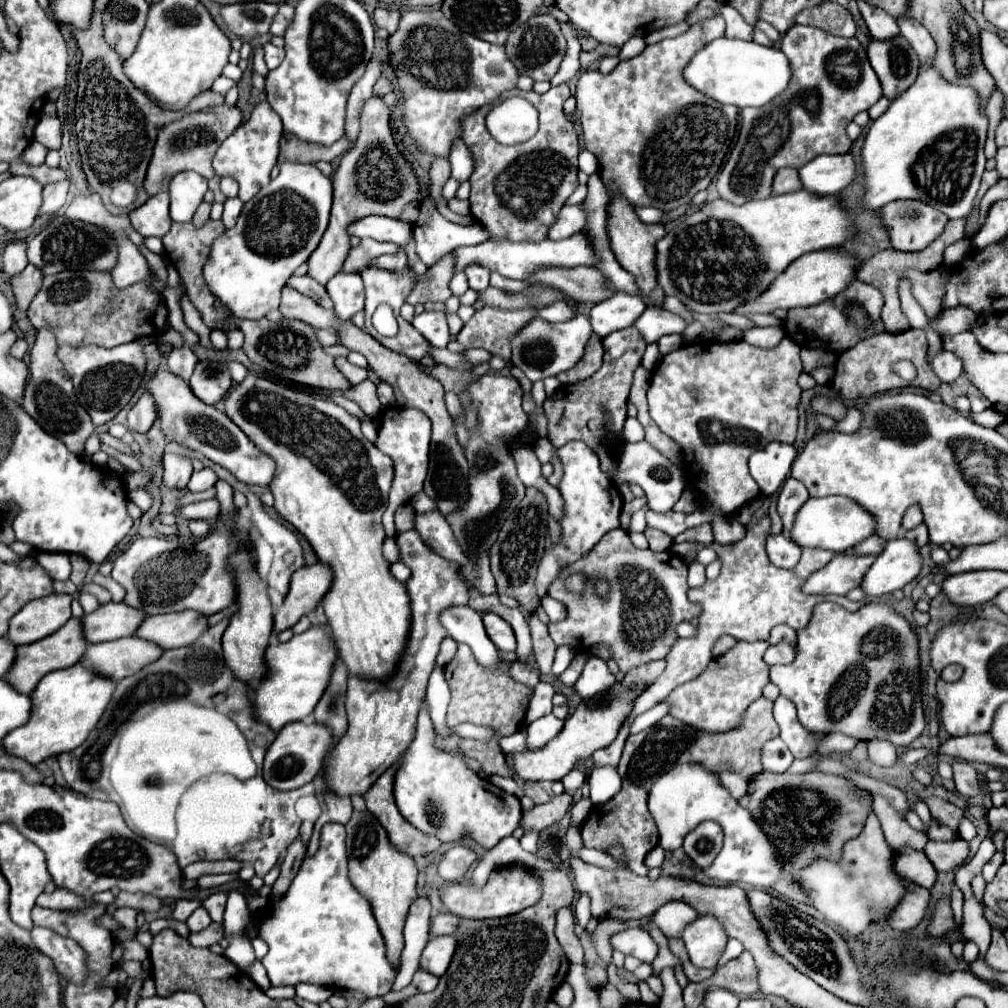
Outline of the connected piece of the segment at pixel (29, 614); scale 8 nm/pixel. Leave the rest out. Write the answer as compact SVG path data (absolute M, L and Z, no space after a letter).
M53 593L45 599L29 601L9 621L9 631L5 637L15 645L29 645L55 633L71 619L71 601L71 595L59 593Z

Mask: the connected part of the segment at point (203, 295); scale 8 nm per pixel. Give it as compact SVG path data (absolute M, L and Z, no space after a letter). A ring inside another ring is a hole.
M207 221L201 229L193 227L193 223L173 223L171 231L163 237L163 245L165 245L165 253L169 257L169 261L175 265L175 269L179 271L183 283L185 283L185 289L187 289L187 295L191 299L191 303L197 307L197 311L201 313L205 325L209 329L221 329L223 321L227 321L231 315L229 315L229 309L221 303L217 303L217 297L209 291L205 279L203 279L203 265L205 265L205 259L209 257L209 245L213 243L213 239L217 239L221 233L225 231L225 225L223 221Z

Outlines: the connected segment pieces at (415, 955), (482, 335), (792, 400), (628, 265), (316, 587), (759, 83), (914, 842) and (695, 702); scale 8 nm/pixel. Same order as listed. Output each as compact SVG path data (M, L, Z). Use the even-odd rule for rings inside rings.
M417 899L411 905L411 911L405 923L405 949L401 955L401 969L393 983L393 991L403 989L419 967L421 951L429 941L429 919L431 919L429 913L431 913L429 899Z
M483 307L463 325L457 341L463 343L467 349L483 347L491 355L501 355L509 359L509 337L517 335L517 331L535 317L537 309L501 311L499 307Z
M785 337L773 349L759 349L745 341L737 343L689 343L683 349L671 351L665 355L651 379L651 387L647 391L649 415L657 423L657 427L675 439L675 443L683 451L683 471L689 485L701 495L701 505L695 513L682 514L669 511L657 514L647 511L647 525L655 527L671 537L683 533L685 529L697 527L701 523L711 523L713 515L731 515L741 509L745 503L759 495L757 483L749 475L747 461L751 453L763 449L773 441L793 445L797 435L797 403L801 397L801 387L797 385L797 377L801 375L803 365L799 359L799 345Z
M609 191L609 223L607 223L607 231L611 237L611 251L615 253L619 265L629 271L635 279L637 285L641 287L641 291L653 301L653 303L661 303L665 293L661 291L659 283L657 283L657 267L655 267L655 257L657 257L657 239L661 239L661 235L665 235L665 227L655 223L655 225L647 225L643 221L637 219L633 207L625 201L625 197L621 197L619 193L611 193Z
M317 561L313 565L305 565L291 577L291 589L275 615L275 631L273 635L293 627L303 615L315 611L325 593L333 583L333 571L329 565Z
M721 37L703 47L691 59L691 63L685 67L685 79L719 103L729 103L739 109L763 107L785 91L791 79L791 67L785 53L777 47L763 47L755 41Z
M879 795L873 797L873 811L875 811L875 815L883 827L883 833L885 833L889 847L897 849L897 847L909 843L911 847L923 851L923 847L927 843L927 835L911 829L909 823L903 821L901 815L883 797L879 797Z
M737 641L733 649L713 659L697 679L675 687L669 699L663 699L669 705L669 715L699 731L731 731L733 725L741 723L745 709L761 697L763 687L769 683L769 665L763 661L767 647L767 641Z

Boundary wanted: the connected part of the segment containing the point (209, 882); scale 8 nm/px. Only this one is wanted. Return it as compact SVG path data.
M227 873L227 875L203 875L197 879L197 885L201 889L215 889L215 887L221 887L223 883L229 883L229 881L235 881L237 879L237 873Z

